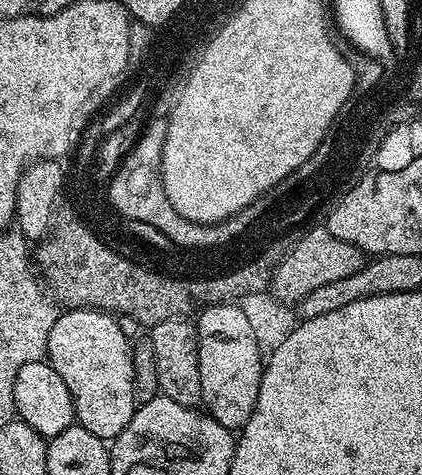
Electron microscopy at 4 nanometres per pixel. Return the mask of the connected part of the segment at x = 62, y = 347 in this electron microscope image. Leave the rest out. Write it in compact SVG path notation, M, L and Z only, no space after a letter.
M65 309L58 312L55 327L51 327L51 335L47 335L47 360L55 371L67 383L67 391L71 391L71 399L75 407L76 424L82 425L91 435L100 441L112 442L119 436L123 427L131 423L135 402L133 400L133 345L127 334L112 313L99 310L98 313L84 313L81 309Z

